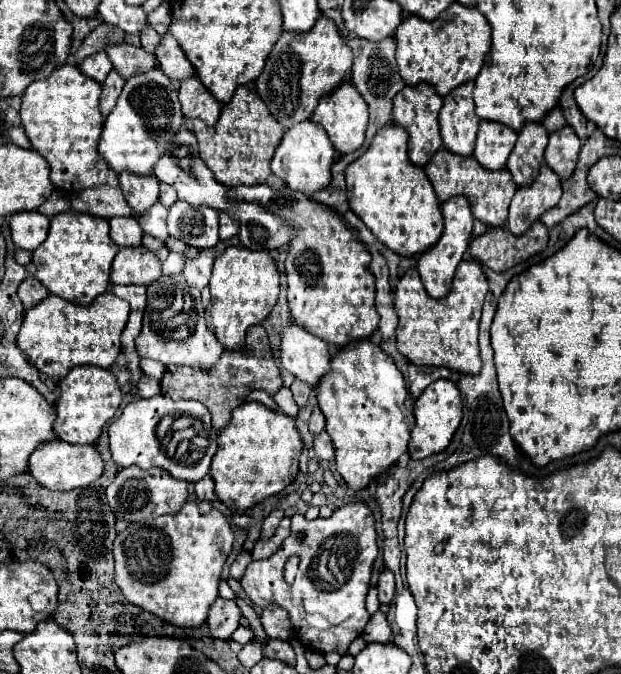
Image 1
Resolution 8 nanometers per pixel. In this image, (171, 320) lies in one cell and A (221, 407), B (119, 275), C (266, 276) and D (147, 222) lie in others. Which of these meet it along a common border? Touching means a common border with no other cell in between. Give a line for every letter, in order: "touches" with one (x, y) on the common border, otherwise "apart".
A: touches (197, 366)
B: touches (153, 281)
C: touches (212, 330)
D: apart

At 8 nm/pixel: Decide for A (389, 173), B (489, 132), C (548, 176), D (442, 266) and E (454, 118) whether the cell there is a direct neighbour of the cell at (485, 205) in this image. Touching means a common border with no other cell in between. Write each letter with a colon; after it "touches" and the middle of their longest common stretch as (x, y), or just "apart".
A: touches (432, 185)
B: touches (485, 167)
C: touches (509, 206)
D: touches (468, 203)
E: touches (456, 153)

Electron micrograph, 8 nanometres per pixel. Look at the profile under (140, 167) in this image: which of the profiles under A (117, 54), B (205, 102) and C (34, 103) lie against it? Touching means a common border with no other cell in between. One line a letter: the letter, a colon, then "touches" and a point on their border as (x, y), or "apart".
A: touches (140, 73)
B: touches (180, 106)
C: touches (100, 152)

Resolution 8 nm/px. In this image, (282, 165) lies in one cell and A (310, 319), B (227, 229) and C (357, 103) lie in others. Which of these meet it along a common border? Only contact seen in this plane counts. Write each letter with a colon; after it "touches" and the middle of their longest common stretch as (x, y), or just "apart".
A: touches (296, 190)
B: apart
C: touches (325, 134)

